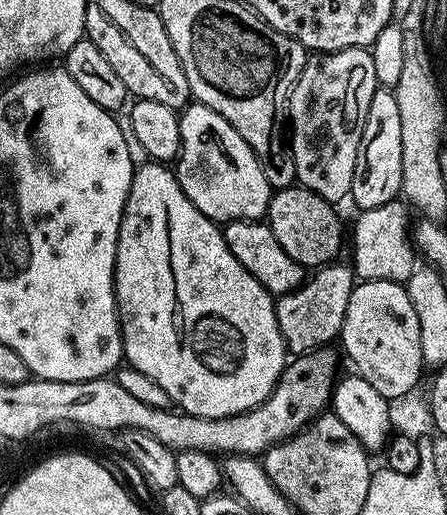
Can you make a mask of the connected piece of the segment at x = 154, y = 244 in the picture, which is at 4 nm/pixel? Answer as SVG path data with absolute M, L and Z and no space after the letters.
M148 160L135 167L117 236L115 303L119 309L119 327L123 333L123 356L126 365L137 372L145 372L149 380L161 384L172 403L184 414L202 418L228 418L243 414L254 406L261 405L270 396L283 374L283 369L287 367L289 351L281 336L281 328L277 328L275 298L264 286L257 284L257 280L253 280L253 276L249 276L245 268L241 268L241 260L237 260L237 256L229 252L229 244L225 244L222 229L206 218L193 204L193 200L189 200L189 196L185 196L181 184L175 178L174 169L168 168L164 163Z

